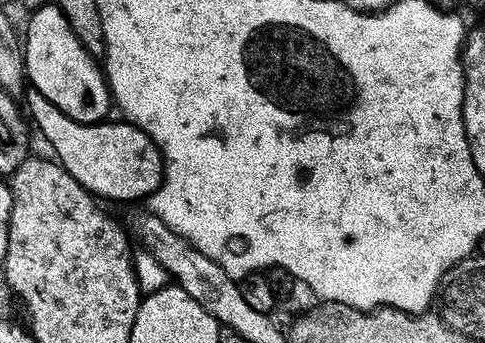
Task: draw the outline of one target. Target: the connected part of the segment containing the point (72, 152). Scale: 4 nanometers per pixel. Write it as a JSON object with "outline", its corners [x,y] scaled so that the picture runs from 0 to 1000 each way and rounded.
{"outline":[[[66,265],[56,289],[54,324],[72,379],[76,370],[85,399],[107,426],[105,449],[115,472],[126,475],[136,504],[144,504],[184,569],[208,569],[239,592],[272,592],[278,580],[303,583],[330,548],[330,531],[338,525],[338,464],[293,376],[262,353],[163,359],[136,341],[120,306],[95,294],[95,283],[76,265]]]}

